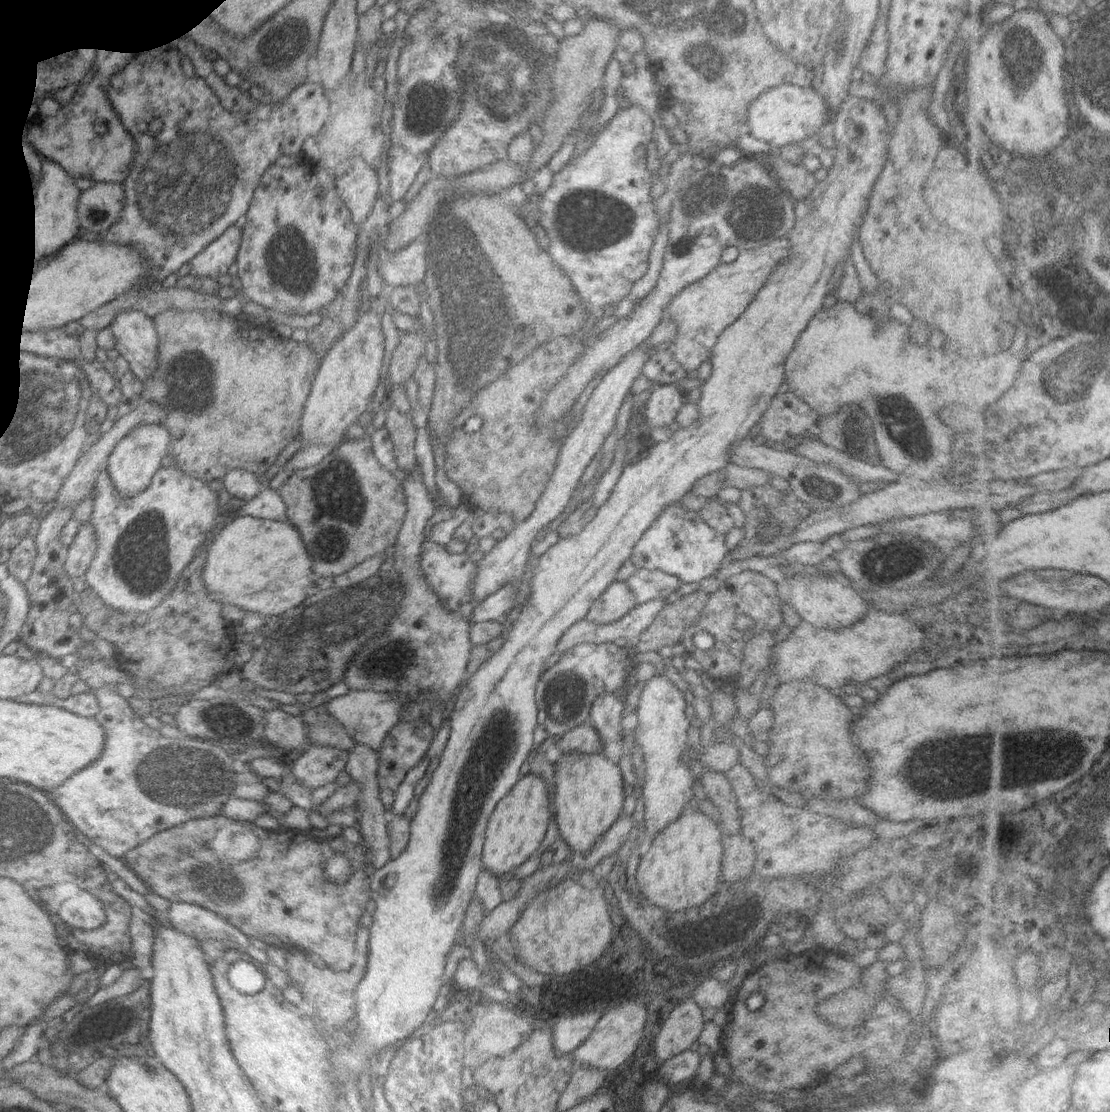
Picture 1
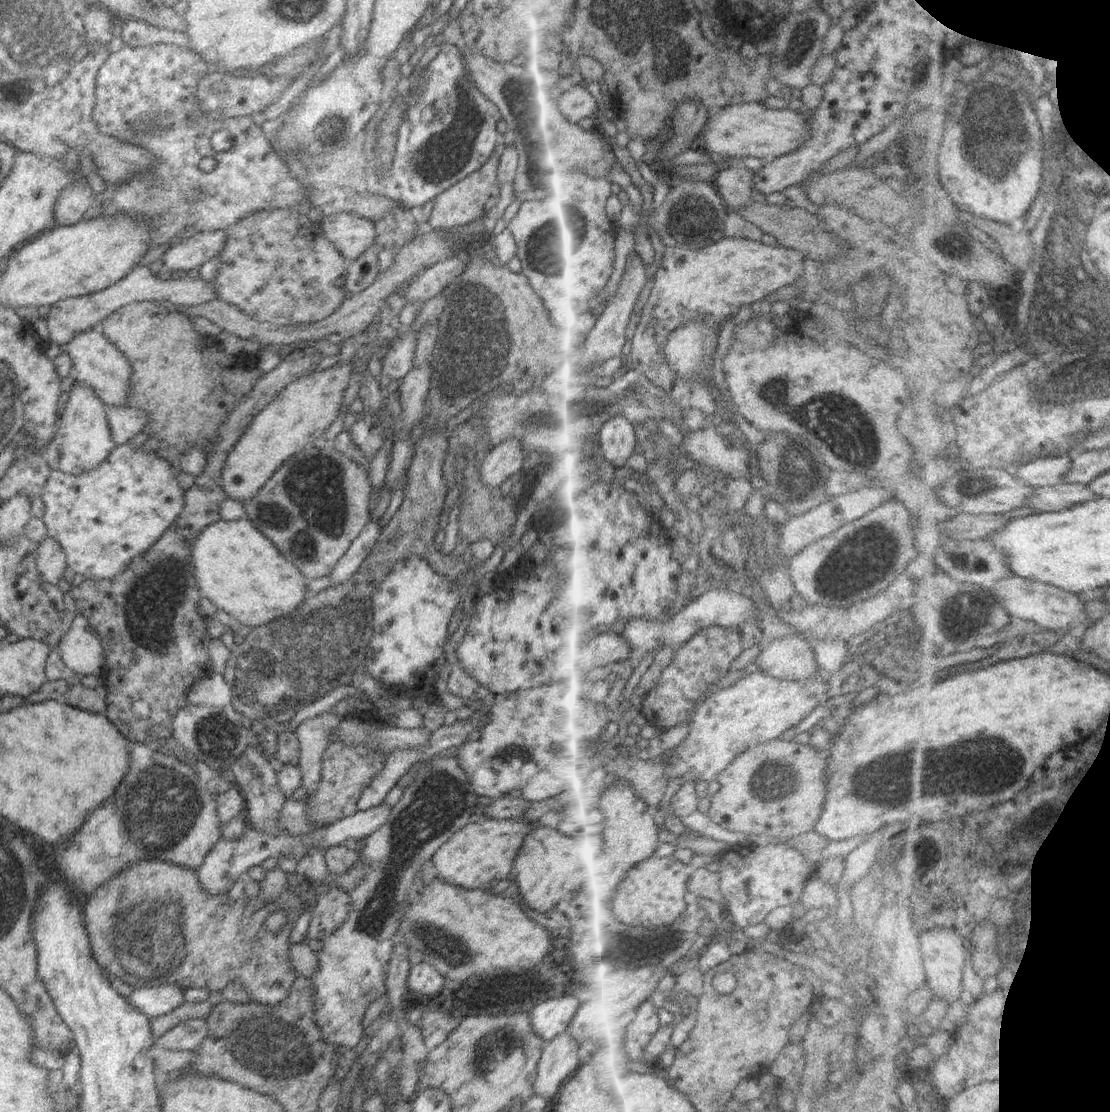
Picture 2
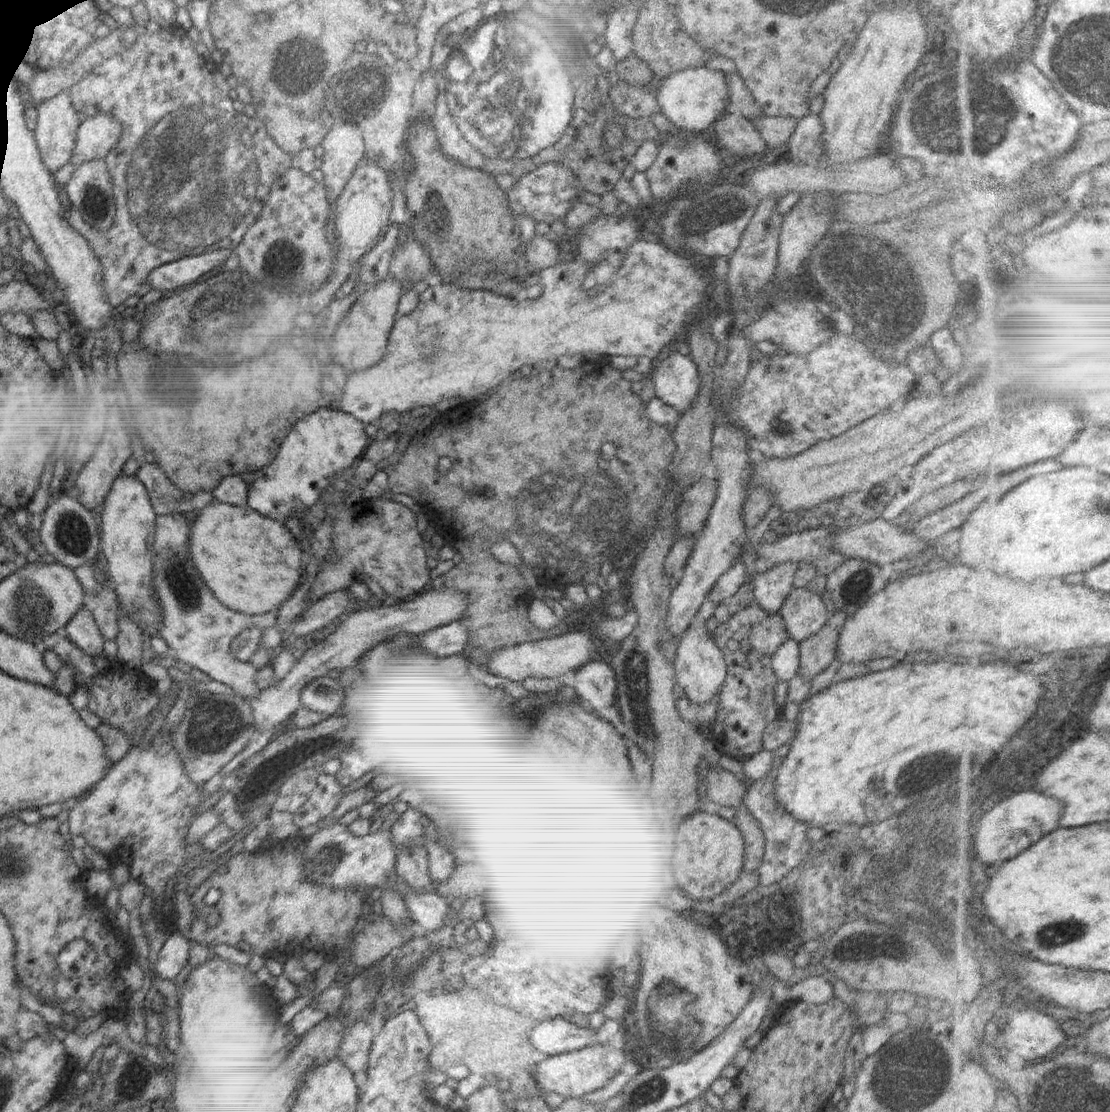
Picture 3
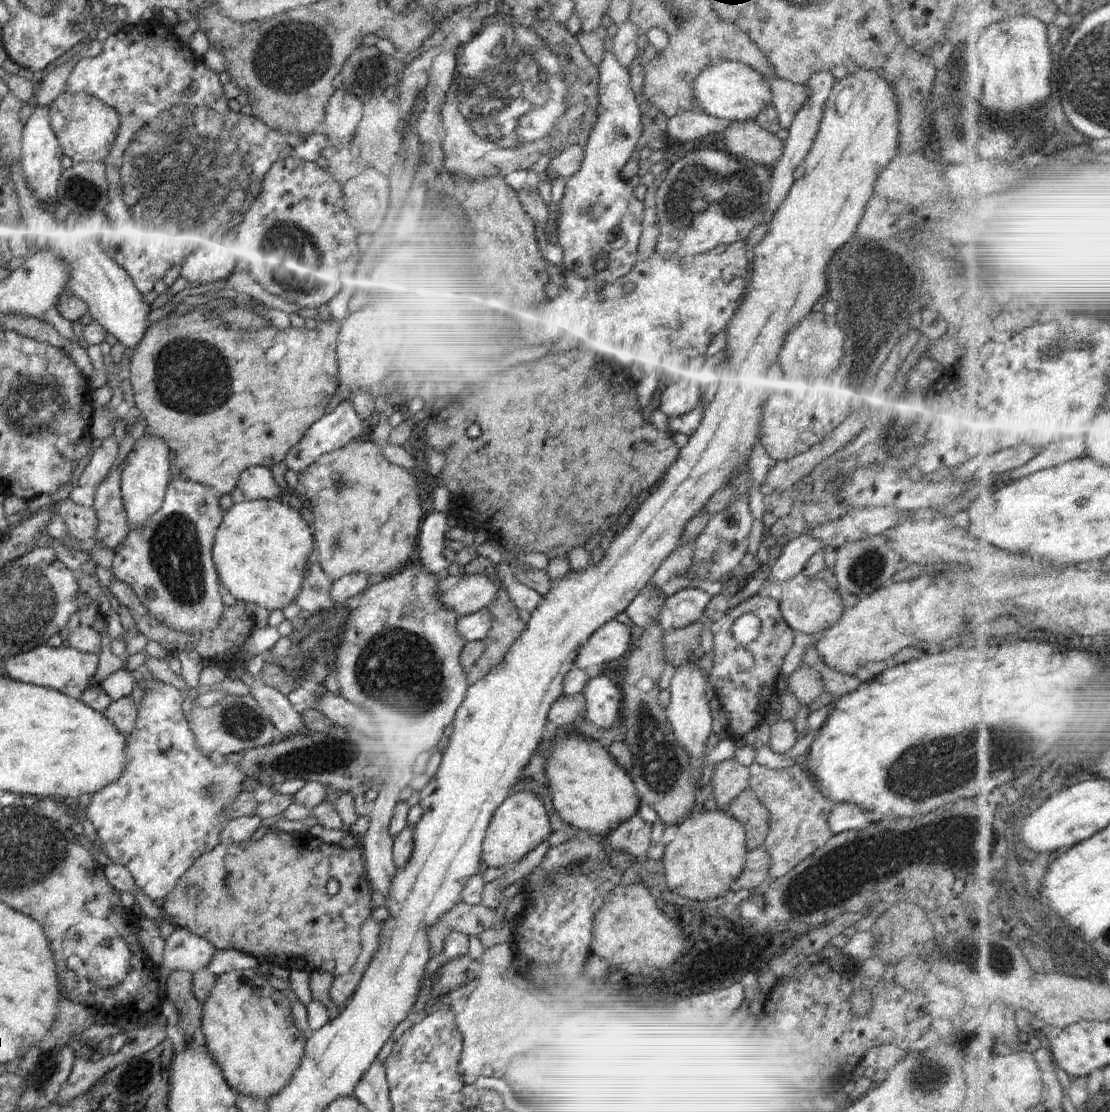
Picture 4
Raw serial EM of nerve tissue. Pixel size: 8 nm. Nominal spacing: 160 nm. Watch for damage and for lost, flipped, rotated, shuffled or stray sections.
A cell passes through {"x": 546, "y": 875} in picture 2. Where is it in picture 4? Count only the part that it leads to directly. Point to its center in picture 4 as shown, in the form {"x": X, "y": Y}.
{"x": 592, "y": 793}

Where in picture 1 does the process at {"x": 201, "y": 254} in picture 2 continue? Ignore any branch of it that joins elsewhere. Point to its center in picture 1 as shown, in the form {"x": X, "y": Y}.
{"x": 217, "y": 260}

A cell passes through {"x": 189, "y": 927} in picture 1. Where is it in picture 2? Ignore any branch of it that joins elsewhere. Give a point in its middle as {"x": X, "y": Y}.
{"x": 156, "y": 1003}

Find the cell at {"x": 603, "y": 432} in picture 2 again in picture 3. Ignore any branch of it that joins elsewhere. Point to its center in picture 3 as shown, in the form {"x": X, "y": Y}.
{"x": 676, "y": 382}

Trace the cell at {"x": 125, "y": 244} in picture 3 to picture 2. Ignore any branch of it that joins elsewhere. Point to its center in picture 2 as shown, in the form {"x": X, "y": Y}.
{"x": 144, "y": 95}

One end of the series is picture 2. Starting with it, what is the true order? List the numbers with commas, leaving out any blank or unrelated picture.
2, 1, 4, 3

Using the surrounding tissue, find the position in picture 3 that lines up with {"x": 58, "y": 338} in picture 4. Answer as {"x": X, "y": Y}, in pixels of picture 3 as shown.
{"x": 39, "y": 339}

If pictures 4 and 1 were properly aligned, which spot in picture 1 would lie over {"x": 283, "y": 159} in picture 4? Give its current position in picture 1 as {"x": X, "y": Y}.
{"x": 277, "y": 152}

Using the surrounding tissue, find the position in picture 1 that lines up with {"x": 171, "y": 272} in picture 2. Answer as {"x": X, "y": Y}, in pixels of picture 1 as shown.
{"x": 211, "y": 267}

